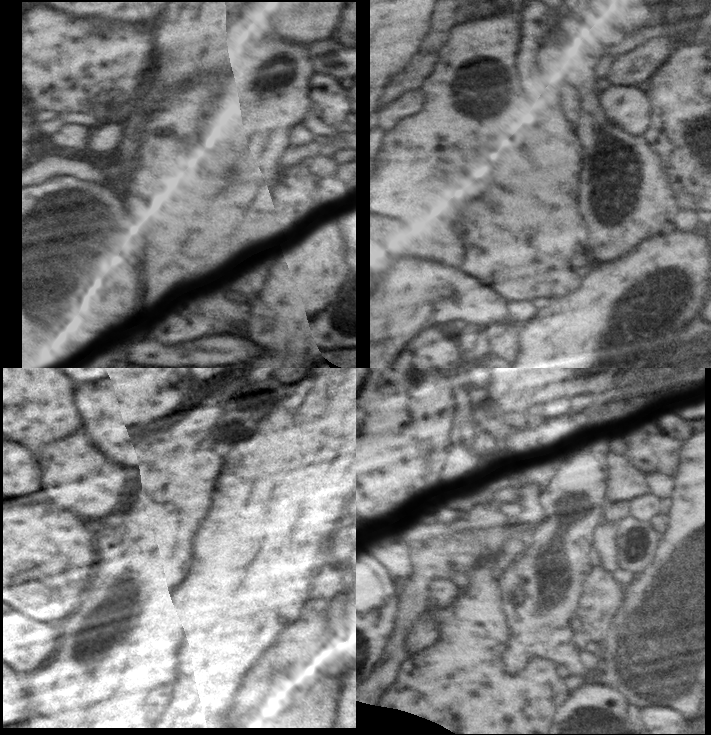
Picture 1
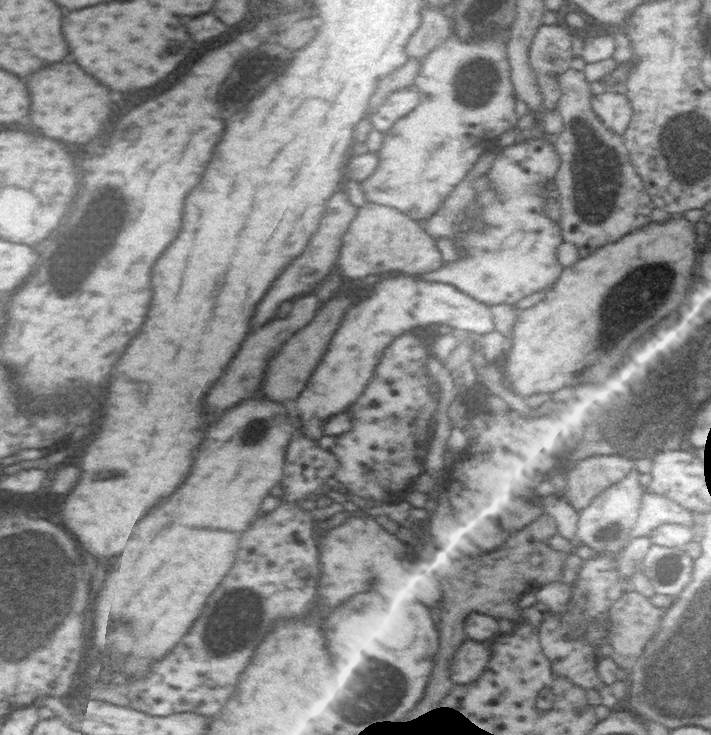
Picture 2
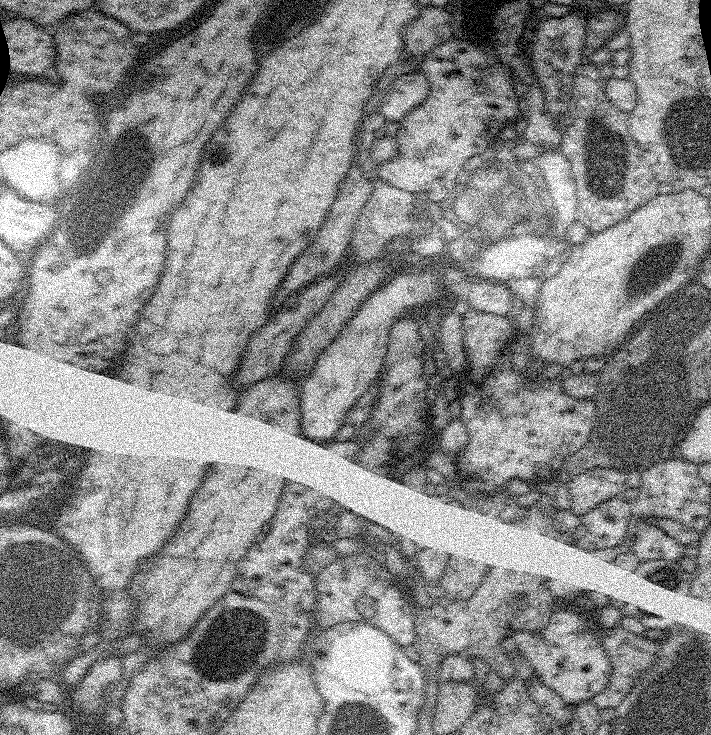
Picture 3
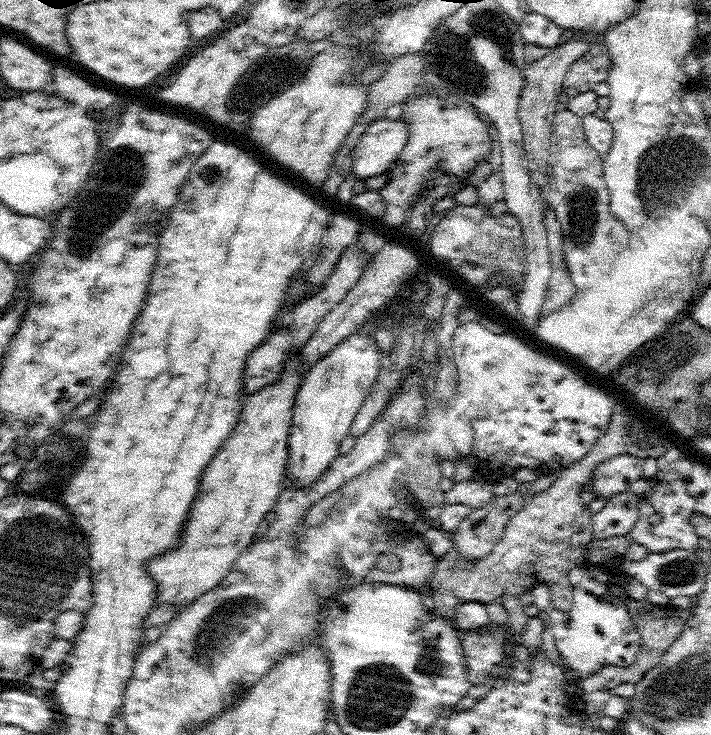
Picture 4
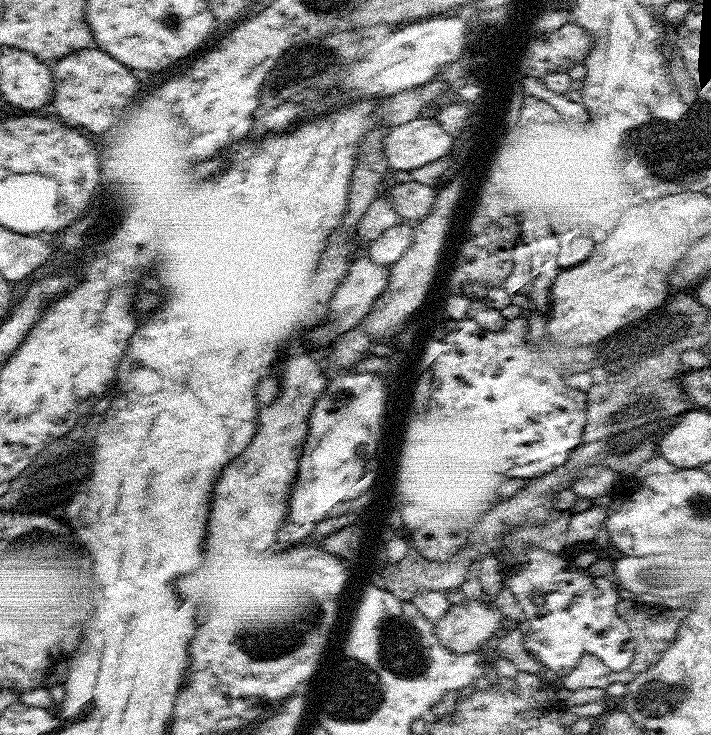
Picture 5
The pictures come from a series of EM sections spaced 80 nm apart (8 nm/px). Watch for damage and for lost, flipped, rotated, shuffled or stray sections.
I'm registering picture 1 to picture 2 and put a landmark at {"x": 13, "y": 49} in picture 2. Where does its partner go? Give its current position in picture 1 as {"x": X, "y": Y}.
{"x": 29, "y": 417}

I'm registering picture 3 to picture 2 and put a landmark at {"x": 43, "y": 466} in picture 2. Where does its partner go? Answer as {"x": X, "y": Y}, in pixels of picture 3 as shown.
{"x": 42, "y": 482}

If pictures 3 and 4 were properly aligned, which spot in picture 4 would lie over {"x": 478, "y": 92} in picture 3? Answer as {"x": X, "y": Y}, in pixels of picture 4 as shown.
{"x": 454, "y": 135}

